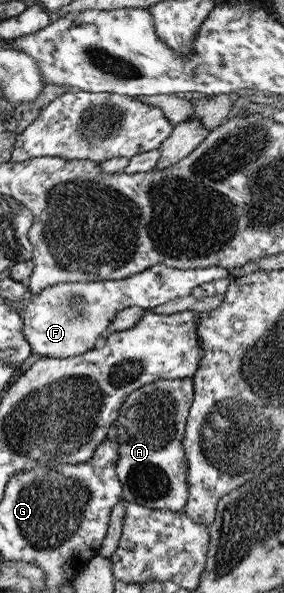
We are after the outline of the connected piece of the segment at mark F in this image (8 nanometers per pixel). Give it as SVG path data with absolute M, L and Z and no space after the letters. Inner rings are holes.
M155 264L139 274L127 276L123 280L104 280L91 282L66 282L51 285L41 293L27 294L28 300L19 308L23 321L23 334L29 341L32 352L42 357L71 358L102 343L99 338L105 334L107 326L117 312L127 306L152 309L177 297L191 295L194 288L204 282L232 278L228 269L207 267L180 269Z

